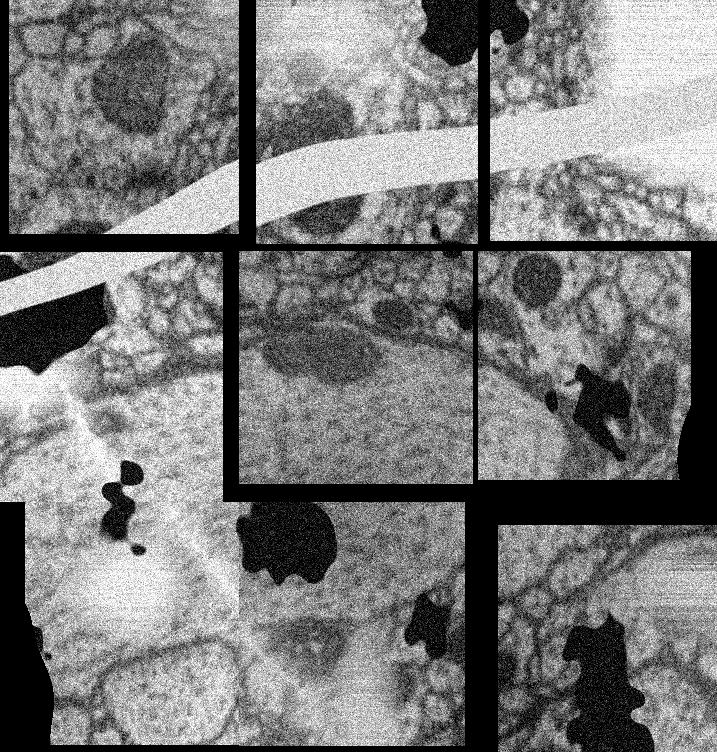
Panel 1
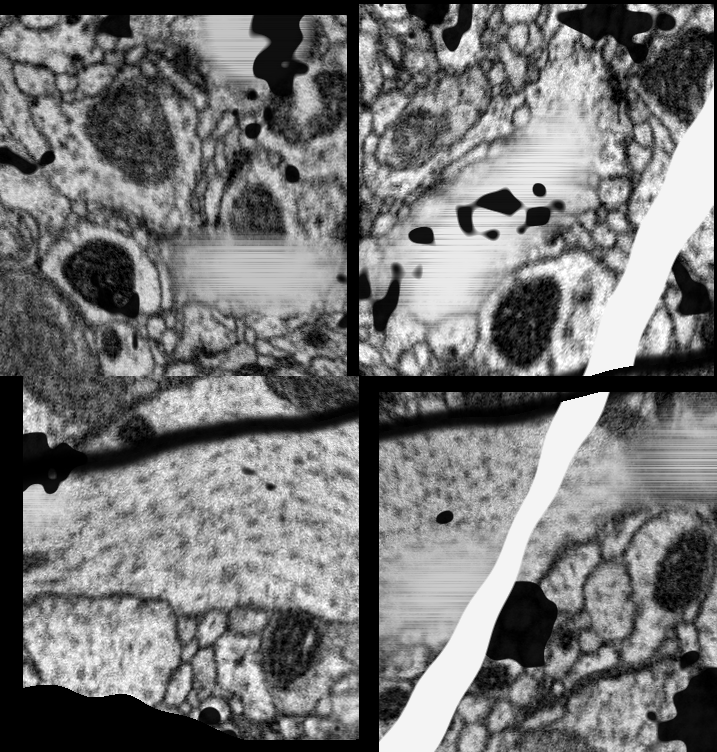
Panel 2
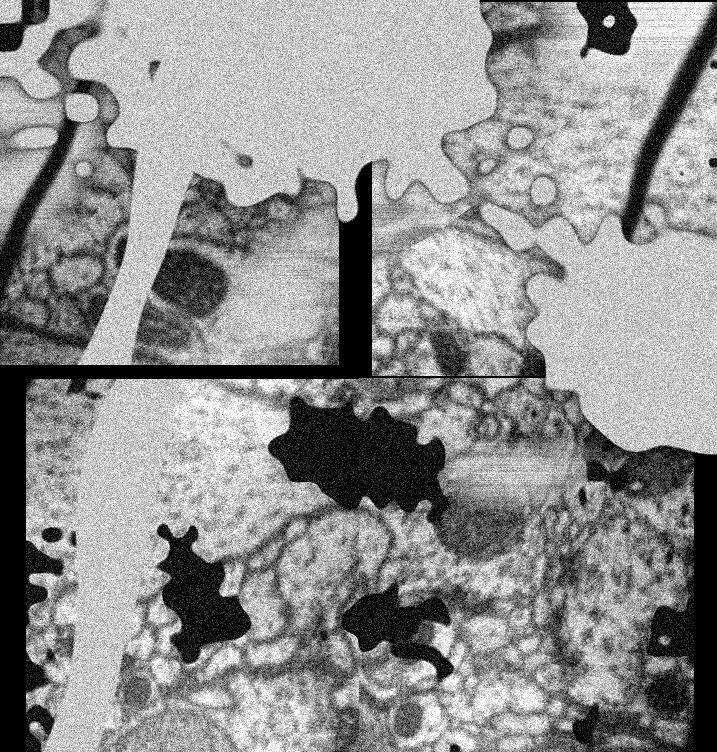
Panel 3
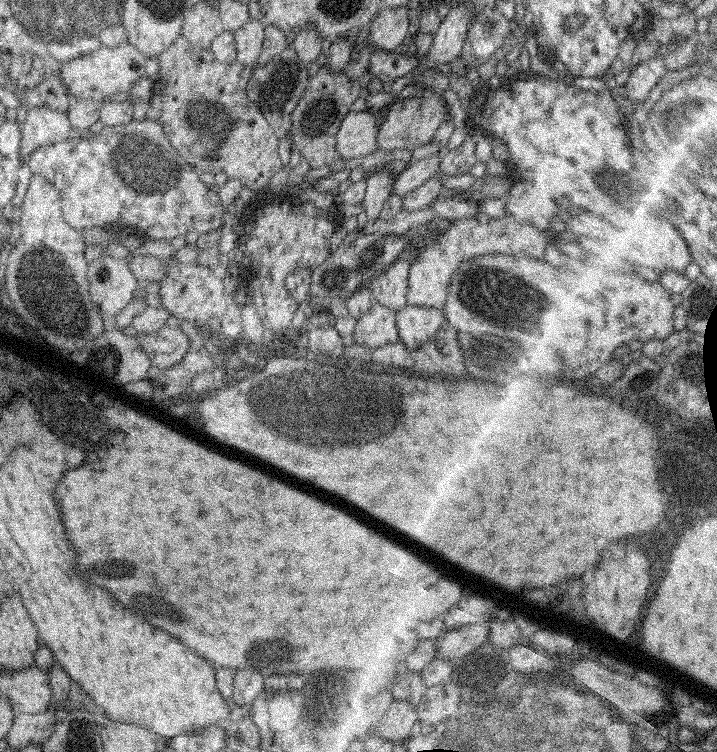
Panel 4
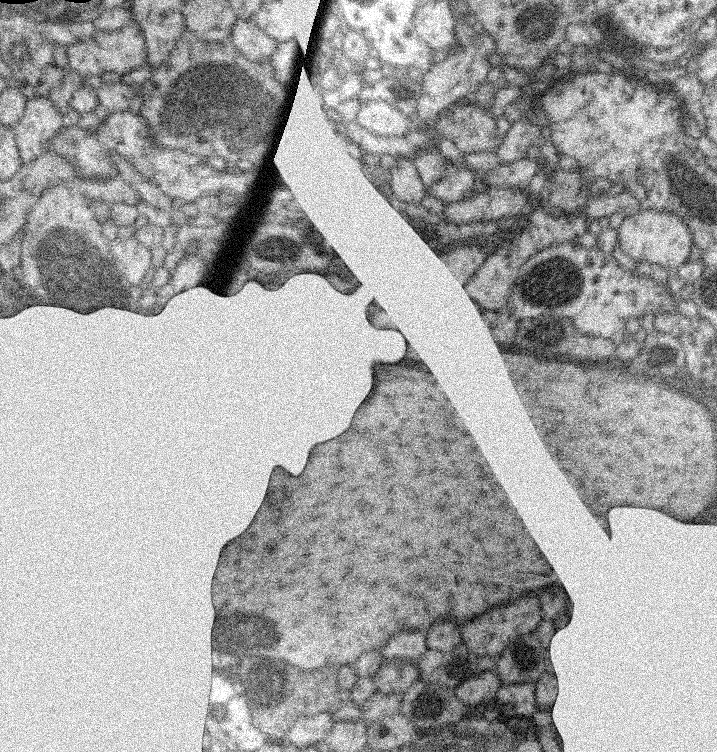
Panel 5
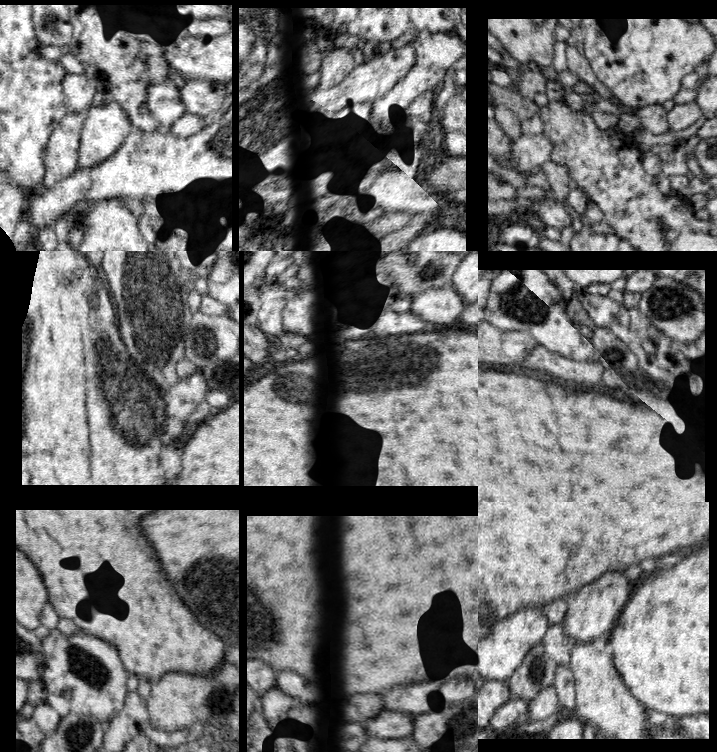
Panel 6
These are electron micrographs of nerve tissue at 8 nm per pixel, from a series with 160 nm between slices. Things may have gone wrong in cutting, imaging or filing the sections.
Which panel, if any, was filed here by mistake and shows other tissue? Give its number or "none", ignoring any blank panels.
none

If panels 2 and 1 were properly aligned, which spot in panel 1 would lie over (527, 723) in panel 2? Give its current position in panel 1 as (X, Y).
(519, 731)

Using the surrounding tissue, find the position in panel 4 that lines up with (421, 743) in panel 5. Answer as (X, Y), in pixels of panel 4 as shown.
(468, 714)

